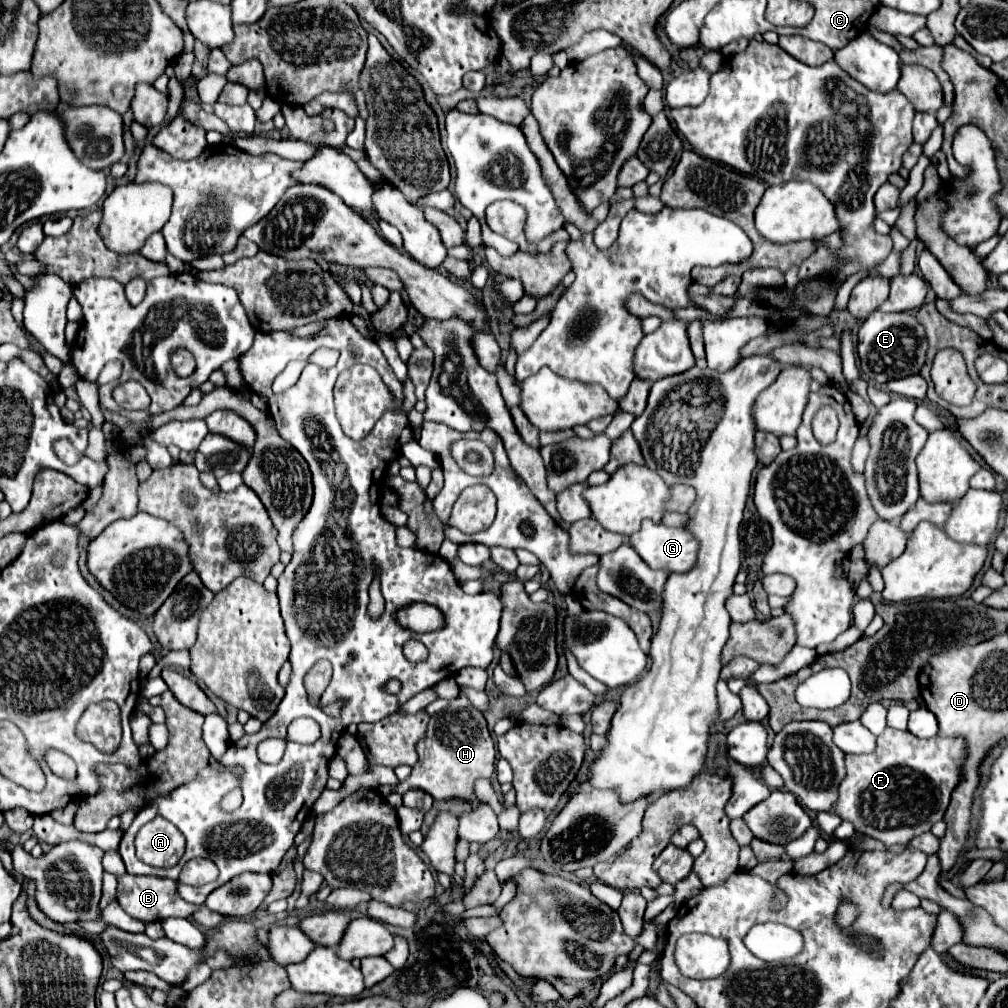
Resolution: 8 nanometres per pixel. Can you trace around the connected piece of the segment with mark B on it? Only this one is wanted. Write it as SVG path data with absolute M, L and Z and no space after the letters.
M132 874L118 876L118 902L124 908L124 912L142 922L158 922L170 916L188 918L198 910L198 906L192 906L190 902L178 898L178 882L158 876L132 876Z

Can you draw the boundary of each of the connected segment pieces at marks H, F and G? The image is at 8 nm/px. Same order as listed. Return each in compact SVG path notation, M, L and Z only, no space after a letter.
M458 696L450 700L450 706L434 716L430 716L428 730L424 738L416 746L418 762L412 768L412 774L396 784L396 786L382 786L378 788L380 794L388 796L392 792L404 794L410 788L426 790L434 800L448 800L448 798L466 798L472 806L480 802L474 796L474 780L476 778L490 778L494 772L496 750L490 738L486 718L480 710L476 710L466 696Z
M886 728L878 736L874 754L846 756L846 778L840 784L840 802L834 812L882 844L906 846L916 834L928 832L934 822L944 818L952 786L960 780L960 758L964 758L960 738L920 740L908 730Z
M644 520L642 528L630 536L630 544L648 566L668 572L692 570L700 548L694 534L682 526L670 528L650 520Z

